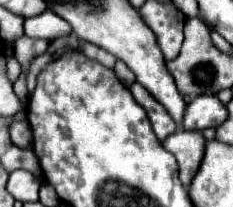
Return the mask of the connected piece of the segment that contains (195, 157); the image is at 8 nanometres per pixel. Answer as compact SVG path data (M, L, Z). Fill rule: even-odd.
M184 129L184 131L176 131L162 145L178 159L180 181L188 189L190 181L194 179L194 175L202 163L202 157L204 157L204 145L206 145L204 135L200 131Z

